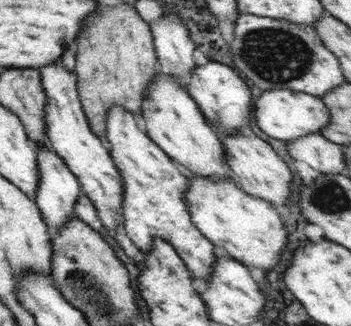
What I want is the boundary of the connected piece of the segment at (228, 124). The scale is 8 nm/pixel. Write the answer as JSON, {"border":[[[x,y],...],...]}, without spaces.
{"border":[[[209,61],[202,66],[195,66],[186,86],[189,95],[200,107],[203,115],[217,126],[217,134],[236,134],[240,126],[248,126],[252,112],[252,90],[244,80],[227,64]]]}

